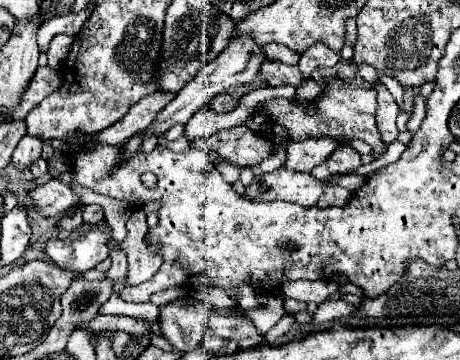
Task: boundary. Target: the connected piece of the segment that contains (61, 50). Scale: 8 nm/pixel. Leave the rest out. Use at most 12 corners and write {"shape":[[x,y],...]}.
{"shape":[[56,34],[48,46],[50,68],[60,68],[68,58],[72,36]]}

